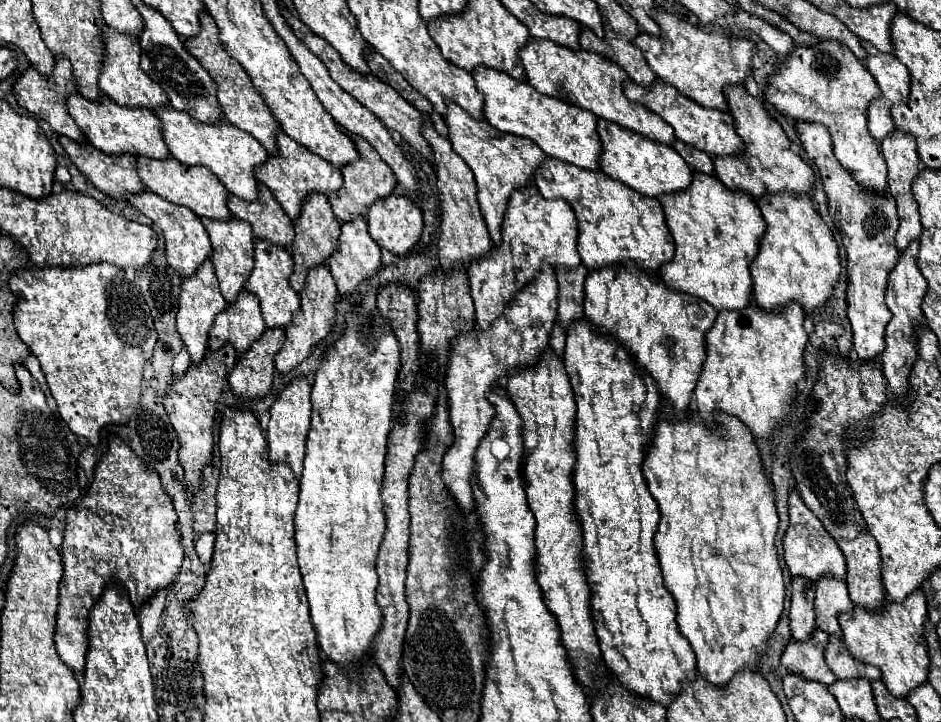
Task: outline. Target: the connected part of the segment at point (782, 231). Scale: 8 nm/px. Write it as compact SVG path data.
M773 194L769 198L765 196L759 208L767 222L767 232L751 264L755 304L767 312L779 312L791 302L797 302L807 316L817 314L827 306L841 276L839 248L829 226L821 220L809 196Z

